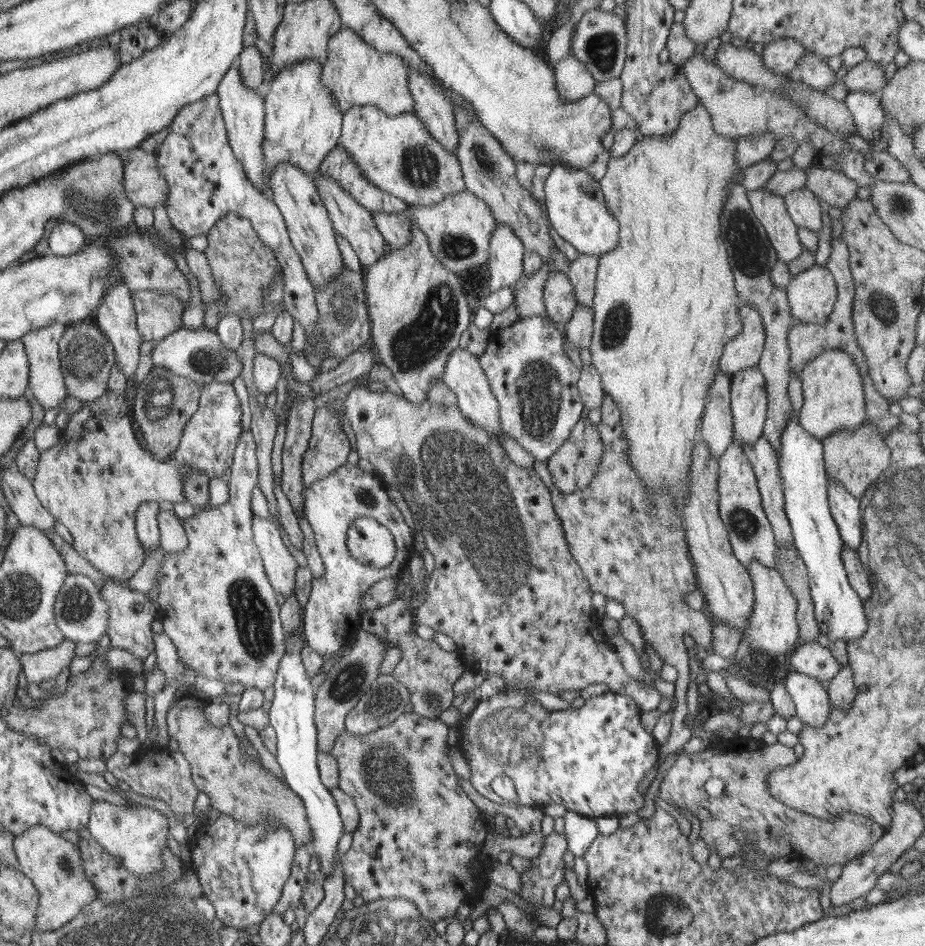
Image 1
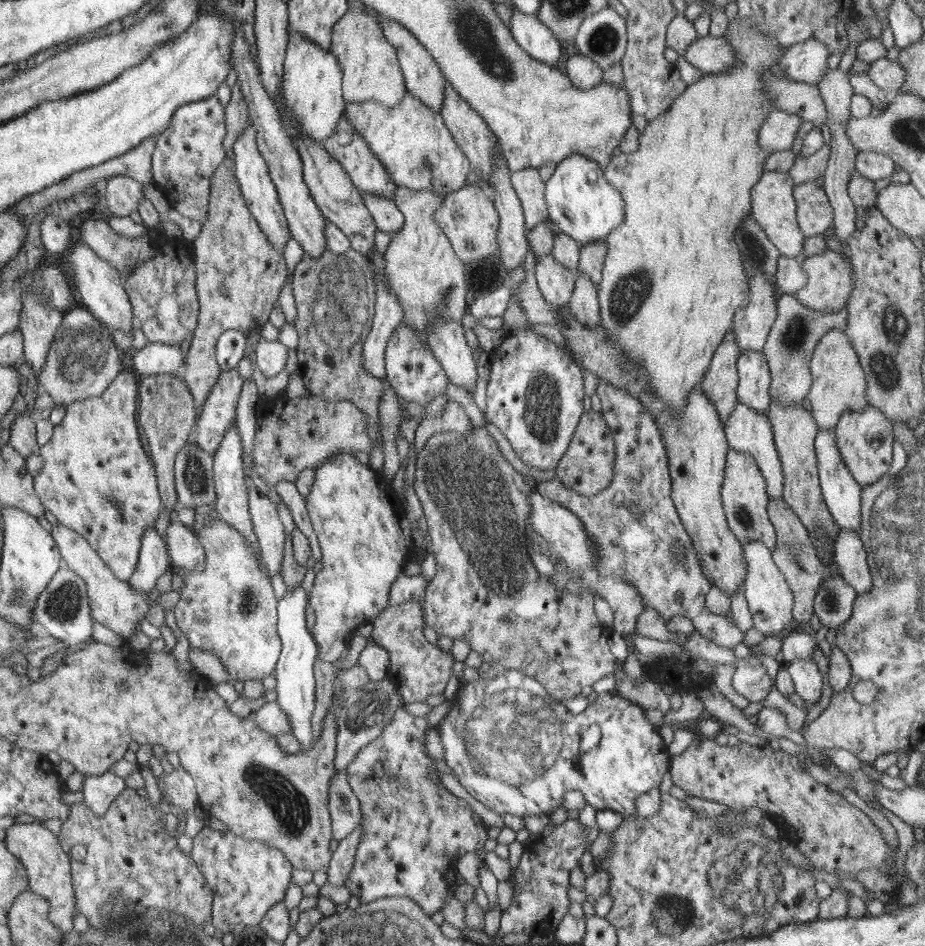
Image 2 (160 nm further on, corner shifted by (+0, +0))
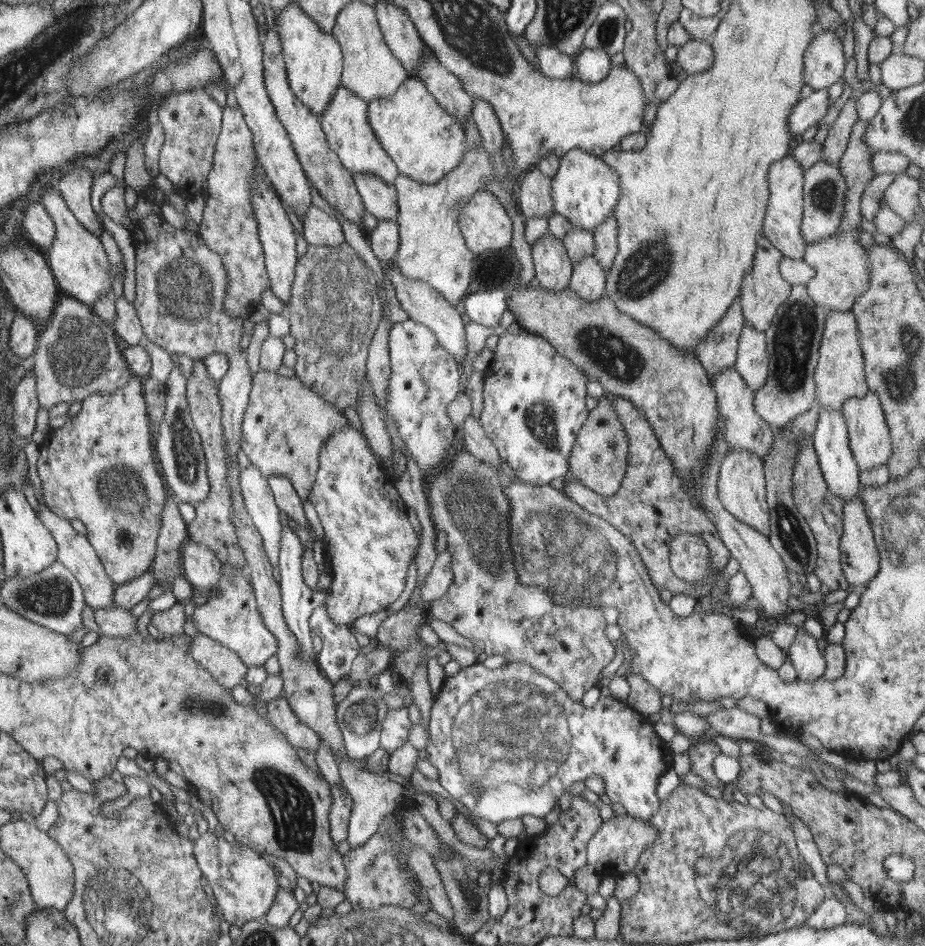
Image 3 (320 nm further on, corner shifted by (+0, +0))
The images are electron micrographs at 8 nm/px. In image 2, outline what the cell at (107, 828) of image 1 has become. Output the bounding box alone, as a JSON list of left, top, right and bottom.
[82,773,128,816]

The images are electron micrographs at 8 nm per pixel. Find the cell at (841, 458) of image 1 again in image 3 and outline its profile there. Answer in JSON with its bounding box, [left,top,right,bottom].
[842,390,892,470]

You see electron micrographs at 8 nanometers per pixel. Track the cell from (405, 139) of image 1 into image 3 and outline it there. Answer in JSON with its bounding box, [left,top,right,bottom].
[368,76,468,184]

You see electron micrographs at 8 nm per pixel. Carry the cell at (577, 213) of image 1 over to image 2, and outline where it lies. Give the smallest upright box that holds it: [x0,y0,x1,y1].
[545,154,624,246]

